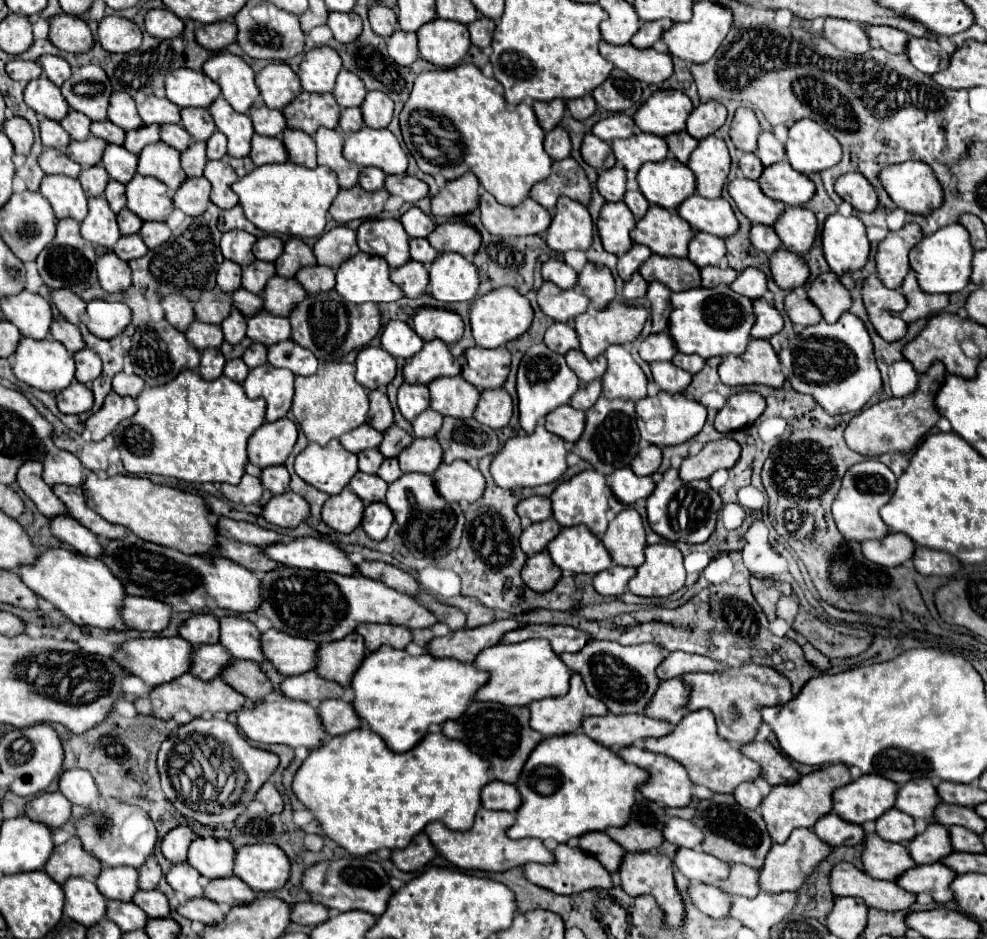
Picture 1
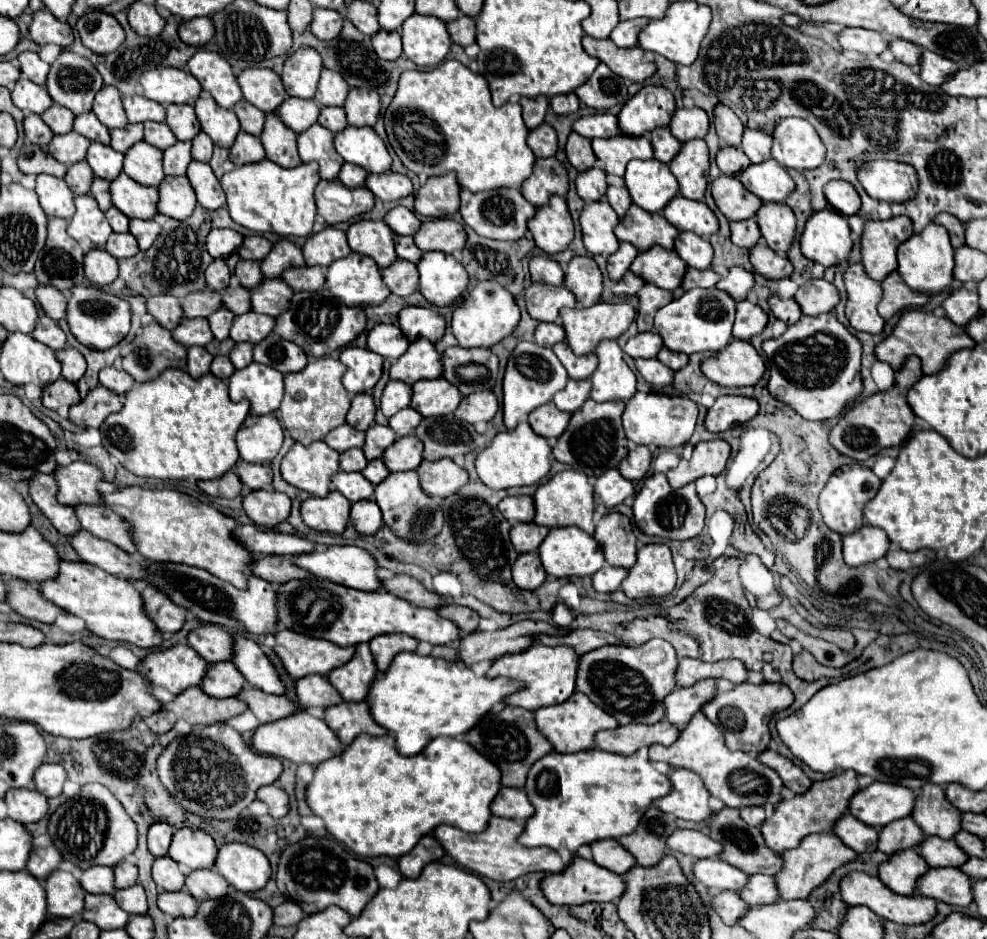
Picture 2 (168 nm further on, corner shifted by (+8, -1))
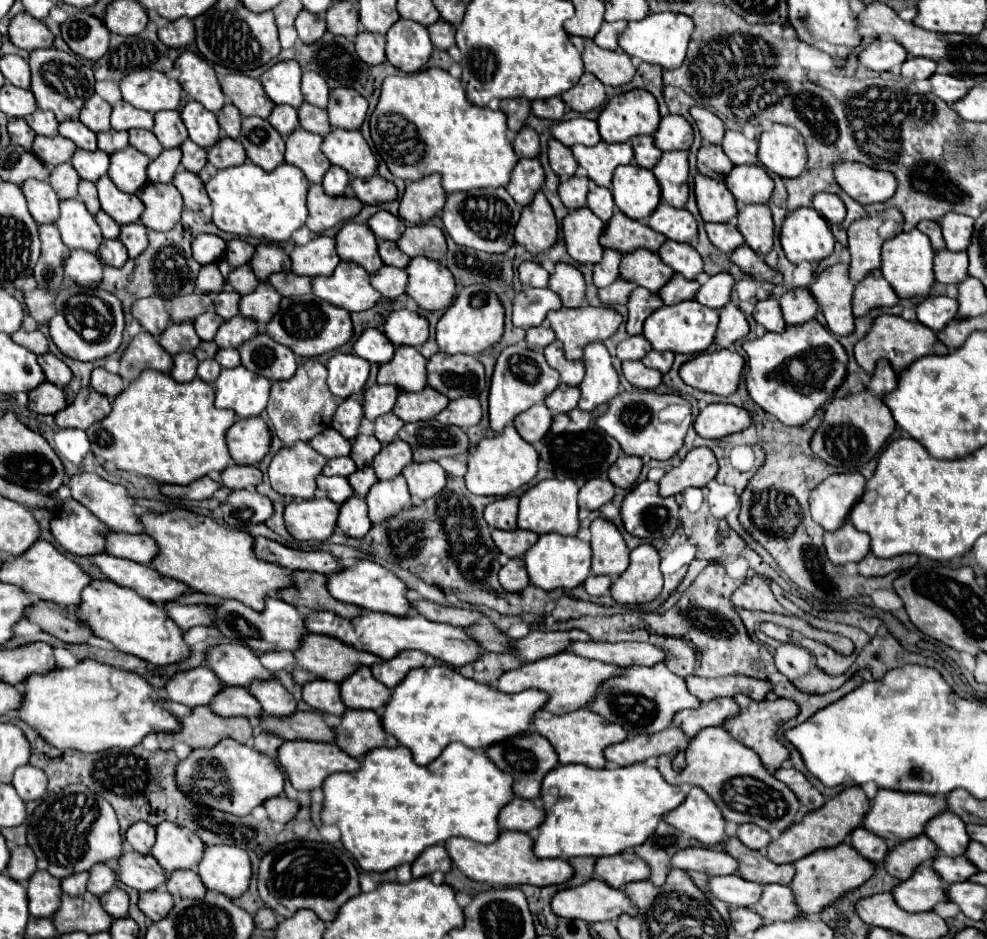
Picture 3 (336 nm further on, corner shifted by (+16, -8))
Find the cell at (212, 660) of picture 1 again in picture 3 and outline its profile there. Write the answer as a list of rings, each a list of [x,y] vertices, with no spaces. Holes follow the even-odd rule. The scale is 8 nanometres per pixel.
[[[224,686],[224,690],[210,704],[210,710],[224,718],[244,716],[254,722],[264,714],[260,702],[256,702],[256,698],[246,688],[232,688],[232,686]]]

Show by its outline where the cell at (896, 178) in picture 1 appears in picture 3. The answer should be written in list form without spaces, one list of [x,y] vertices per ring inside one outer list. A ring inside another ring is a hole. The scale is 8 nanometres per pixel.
[[[836,162],[834,178],[838,186],[862,206],[886,202],[896,192],[896,178],[892,172],[874,170],[860,162]]]

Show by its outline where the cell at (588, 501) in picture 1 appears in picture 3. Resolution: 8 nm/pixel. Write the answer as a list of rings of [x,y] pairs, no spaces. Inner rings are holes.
[[[542,480],[536,486],[532,486],[530,490],[526,490],[520,496],[520,508],[518,508],[518,528],[522,530],[532,530],[536,534],[548,534],[548,532],[556,532],[556,534],[566,534],[572,536],[578,532],[578,504],[576,504],[576,496],[578,496],[578,486],[574,480]]]

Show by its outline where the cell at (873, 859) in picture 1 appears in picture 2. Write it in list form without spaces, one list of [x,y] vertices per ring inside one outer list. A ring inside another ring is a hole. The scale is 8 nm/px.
[[[904,849],[878,865],[878,879],[884,881],[888,889],[900,895],[910,895],[914,893],[916,879],[926,871],[928,871],[928,865],[916,851]]]

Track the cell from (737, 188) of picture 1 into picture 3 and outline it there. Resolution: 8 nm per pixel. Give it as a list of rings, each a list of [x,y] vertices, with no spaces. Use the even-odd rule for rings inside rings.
[[[696,174],[694,194],[696,194],[696,204],[704,222],[730,222],[738,212],[736,200],[730,196],[722,180]]]

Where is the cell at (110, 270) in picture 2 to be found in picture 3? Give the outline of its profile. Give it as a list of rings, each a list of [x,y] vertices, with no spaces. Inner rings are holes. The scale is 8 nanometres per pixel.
[[[72,250],[66,260],[66,274],[80,286],[94,288],[102,280],[102,264],[100,258],[92,252]]]

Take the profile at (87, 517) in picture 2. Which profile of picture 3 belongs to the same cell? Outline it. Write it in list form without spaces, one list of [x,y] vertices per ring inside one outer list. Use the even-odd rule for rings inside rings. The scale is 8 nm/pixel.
[[[112,532],[106,538],[106,550],[116,558],[126,558],[148,566],[158,554],[158,544],[148,534]]]

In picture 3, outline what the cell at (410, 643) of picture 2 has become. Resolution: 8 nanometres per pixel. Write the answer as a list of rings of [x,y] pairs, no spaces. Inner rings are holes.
[[[408,650],[398,654],[392,660],[386,660],[382,664],[374,664],[370,670],[374,674],[376,680],[380,680],[384,686],[394,688],[396,682],[404,680],[404,676],[412,670],[412,668],[422,668],[426,662],[426,654],[424,652],[416,652],[416,650]]]

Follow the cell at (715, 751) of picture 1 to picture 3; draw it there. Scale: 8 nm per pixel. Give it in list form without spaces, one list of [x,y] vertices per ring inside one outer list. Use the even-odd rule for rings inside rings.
[[[704,728],[690,742],[686,750],[686,768],[682,772],[672,768],[672,758],[668,756],[658,758],[658,770],[670,784],[702,788],[716,802],[726,820],[736,824],[756,824],[770,832],[774,840],[798,820],[800,802],[796,794],[764,768],[754,750],[740,744],[724,728]]]

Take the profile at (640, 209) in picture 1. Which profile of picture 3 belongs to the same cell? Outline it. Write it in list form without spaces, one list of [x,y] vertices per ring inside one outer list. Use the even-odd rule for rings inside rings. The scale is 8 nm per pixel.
[[[596,188],[588,194],[586,198],[586,206],[602,220],[608,222],[614,214],[614,200],[612,200],[612,192],[608,188]]]

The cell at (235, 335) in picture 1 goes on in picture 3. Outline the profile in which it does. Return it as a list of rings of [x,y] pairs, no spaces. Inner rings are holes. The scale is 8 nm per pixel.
[[[208,310],[200,316],[196,316],[196,320],[194,320],[194,328],[196,328],[196,334],[200,336],[200,340],[214,340],[220,324],[222,324],[222,320],[214,310]]]

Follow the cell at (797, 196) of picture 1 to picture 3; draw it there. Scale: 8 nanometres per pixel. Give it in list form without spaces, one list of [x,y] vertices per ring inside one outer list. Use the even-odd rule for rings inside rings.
[[[732,166],[732,172],[726,176],[726,188],[742,204],[766,204],[772,196],[774,182],[760,166]]]

